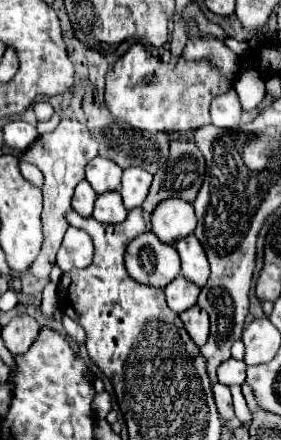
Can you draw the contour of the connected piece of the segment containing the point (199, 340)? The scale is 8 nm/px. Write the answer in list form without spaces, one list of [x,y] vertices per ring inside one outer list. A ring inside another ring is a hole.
[[[193,306],[185,312],[181,312],[179,318],[181,318],[187,334],[191,336],[191,340],[197,346],[203,346],[207,342],[207,336],[209,336],[209,316],[205,314],[205,310],[199,306]]]

